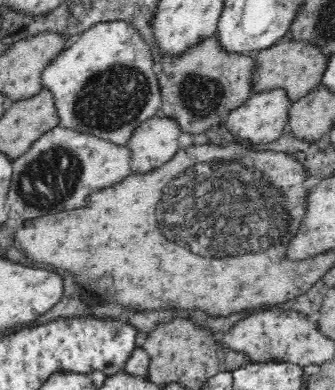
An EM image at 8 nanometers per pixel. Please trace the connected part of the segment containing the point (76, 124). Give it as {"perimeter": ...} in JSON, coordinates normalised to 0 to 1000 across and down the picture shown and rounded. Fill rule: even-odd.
{"perimeter":[[[301,54],[275,62],[263,79],[221,97],[149,167],[131,177],[125,213],[131,226],[152,228],[167,254],[170,292],[179,323],[221,336],[245,336],[346,369],[376,369],[397,336],[454,295],[481,287],[481,238],[466,218],[472,182],[460,159],[457,126],[436,110],[406,67],[379,54]]]}

